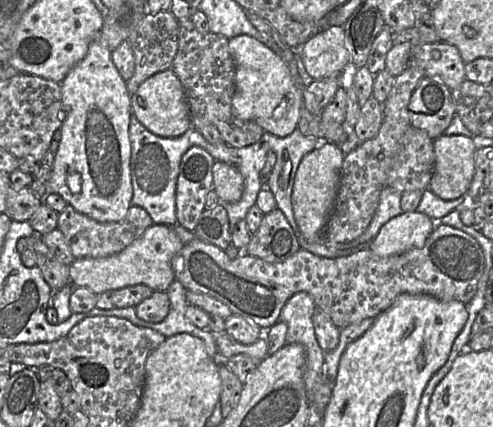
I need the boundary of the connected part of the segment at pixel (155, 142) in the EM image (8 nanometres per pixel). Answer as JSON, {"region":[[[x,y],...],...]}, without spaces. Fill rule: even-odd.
{"region":[[[133,113],[130,118],[129,137],[131,142],[130,169],[133,185],[132,205],[145,209],[155,224],[165,224],[171,227],[175,226],[178,224],[176,218],[176,186],[183,154],[192,146],[205,149],[207,145],[216,146],[217,148],[218,145],[209,143],[202,134],[192,126],[179,137],[159,137],[147,130]]]}

